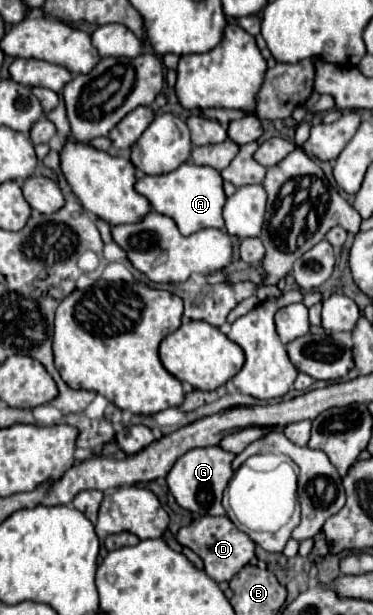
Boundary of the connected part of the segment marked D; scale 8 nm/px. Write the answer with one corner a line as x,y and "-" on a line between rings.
227,516
197,518
189,526
181,528
175,538
179,544
189,546
203,560
207,576
211,576
217,582
229,582
255,556
255,542
251,542
251,538
247,538
247,534
237,530

